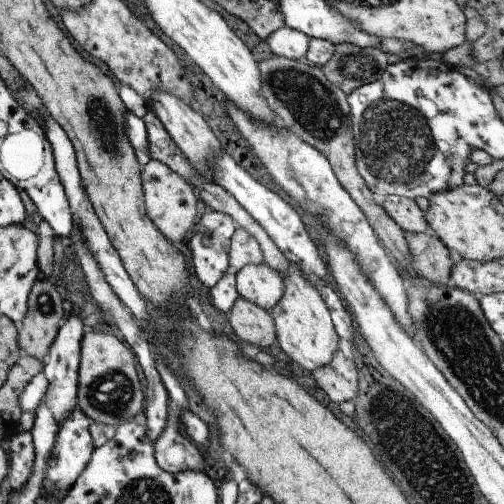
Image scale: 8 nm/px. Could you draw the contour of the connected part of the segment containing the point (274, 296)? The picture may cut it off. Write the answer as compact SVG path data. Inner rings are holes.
M250 264L236 273L239 296L270 312L284 296L283 276L269 265Z

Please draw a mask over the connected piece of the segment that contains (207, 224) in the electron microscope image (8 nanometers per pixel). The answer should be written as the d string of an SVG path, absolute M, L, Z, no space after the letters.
M206 211L191 240L192 264L198 279L212 289L229 268L232 236L238 224L228 214Z

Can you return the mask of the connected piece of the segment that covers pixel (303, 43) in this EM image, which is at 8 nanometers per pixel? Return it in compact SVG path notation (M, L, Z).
M288 26L272 32L266 42L274 55L293 60L305 60L310 46L310 38L306 34Z

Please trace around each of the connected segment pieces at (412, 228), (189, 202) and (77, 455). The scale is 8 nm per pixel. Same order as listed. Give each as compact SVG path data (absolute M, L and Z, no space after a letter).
M389 195L382 203L384 212L405 232L413 234L430 231L424 212L418 207L418 201L397 195Z
M151 159L148 164L142 166L142 185L145 197L146 214L154 226L172 242L180 243L186 238L186 234L194 228L194 220L198 216L198 201L194 188L188 184L182 176L173 172L166 164L156 159Z
M75 407L72 410L72 414L60 424L60 430L56 434L56 444L54 444L54 450L52 450L52 456L48 460L48 468L46 468L46 478L42 482L42 488L40 488L40 496L38 498L44 498L44 496L60 496L60 502L76 484L80 474L84 472L84 468L91 460L95 447L93 446L93 439L90 434L90 422L92 420L80 410L79 407Z

